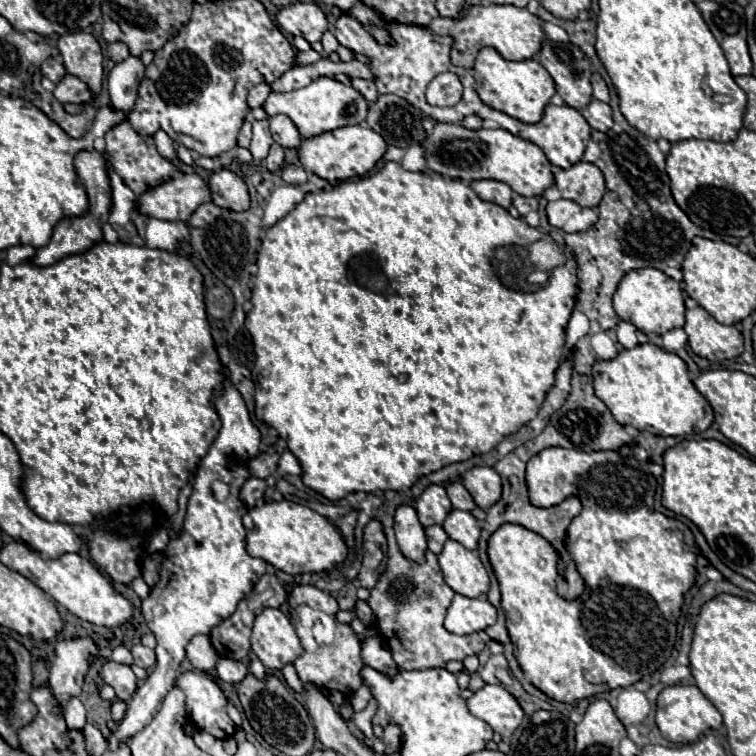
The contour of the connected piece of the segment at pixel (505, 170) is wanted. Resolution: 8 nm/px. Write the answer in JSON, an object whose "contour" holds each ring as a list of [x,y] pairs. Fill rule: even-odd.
{"contour":[[[435,124],[431,134],[427,134],[421,142],[421,148],[425,150],[427,168],[441,176],[457,178],[463,182],[491,178],[509,184],[521,196],[541,196],[545,188],[553,186],[551,164],[543,150],[537,144],[501,128],[467,130],[459,124]]]}

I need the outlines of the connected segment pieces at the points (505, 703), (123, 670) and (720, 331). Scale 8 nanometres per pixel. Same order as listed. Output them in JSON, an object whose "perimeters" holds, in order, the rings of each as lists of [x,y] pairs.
{"perimeters":[[[[483,686],[467,700],[469,712],[485,720],[501,736],[511,736],[523,720],[519,702],[503,686]]],[[[105,662],[99,670],[99,676],[103,682],[107,682],[109,686],[113,686],[115,694],[119,700],[127,702],[131,700],[131,696],[135,694],[135,691],[138,688],[138,679],[135,678],[133,670],[125,664],[117,664],[117,662]]],[[[701,306],[685,312],[683,326],[691,350],[707,360],[731,360],[743,352],[743,336],[735,326],[719,324]]]]}

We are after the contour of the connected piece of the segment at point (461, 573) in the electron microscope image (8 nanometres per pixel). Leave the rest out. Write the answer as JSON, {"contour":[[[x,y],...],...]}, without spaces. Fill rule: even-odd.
{"contour":[[[447,540],[439,554],[443,578],[451,590],[467,598],[479,598],[489,590],[489,576],[475,550],[467,550],[455,540]]]}

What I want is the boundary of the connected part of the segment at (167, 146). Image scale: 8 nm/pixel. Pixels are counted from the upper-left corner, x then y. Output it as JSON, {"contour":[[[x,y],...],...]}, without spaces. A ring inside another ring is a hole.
{"contour":[[[157,132],[155,134],[155,144],[157,144],[157,150],[161,152],[161,156],[165,156],[167,160],[173,160],[177,156],[175,144],[173,144],[173,140],[165,132]]]}

